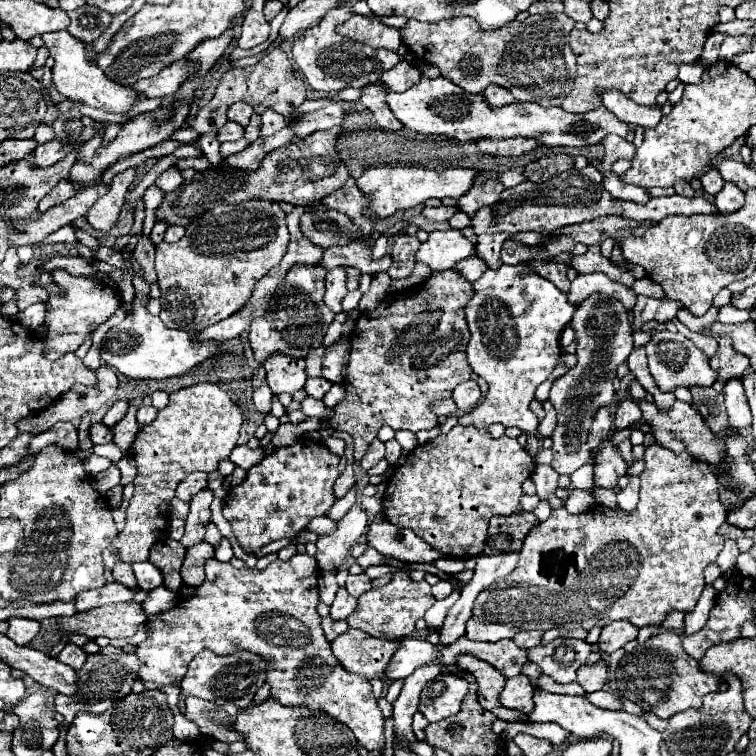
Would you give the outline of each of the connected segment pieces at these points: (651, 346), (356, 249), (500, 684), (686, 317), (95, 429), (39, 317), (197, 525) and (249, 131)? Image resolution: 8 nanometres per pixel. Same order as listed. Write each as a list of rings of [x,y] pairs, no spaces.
[[[670,330],[656,332],[654,338],[646,346],[646,354],[648,354],[650,374],[654,376],[656,386],[662,392],[674,392],[680,386],[686,386],[686,388],[712,386],[716,380],[716,372],[710,368],[708,358],[680,332],[670,332]]]
[[[362,238],[362,240],[352,240],[346,246],[332,246],[324,252],[324,258],[320,266],[324,270],[332,270],[336,266],[352,266],[358,268],[362,274],[378,274],[378,272],[387,272],[392,264],[390,254],[384,254],[382,258],[374,260],[372,258],[372,248],[374,240],[372,238]]]
[[[468,654],[460,656],[458,664],[460,664],[460,670],[468,670],[470,674],[476,676],[478,702],[482,704],[482,708],[490,710],[496,718],[506,720],[506,722],[530,722],[524,712],[512,710],[512,708],[504,708],[500,704],[500,688],[504,688],[506,676],[502,676],[490,664],[484,664],[482,660],[476,660],[474,656],[468,656]]]
[[[682,308],[682,312],[678,314],[678,320],[692,332],[698,332],[698,334],[708,334],[708,326],[712,322],[716,322],[716,314],[718,314],[718,308],[710,308],[704,316],[694,316],[692,312],[688,312],[686,308]]]
[[[92,424],[90,426],[90,440],[94,444],[106,444],[112,442],[112,430],[104,424]]]
[[[40,302],[40,304],[32,304],[26,310],[22,310],[18,314],[18,322],[28,330],[36,330],[44,322],[44,316],[46,316],[46,304]]]
[[[208,488],[198,492],[190,500],[186,518],[186,532],[180,540],[182,546],[192,546],[192,544],[198,544],[204,540],[206,524],[210,522],[211,518],[210,502],[212,502],[212,492]]]
[[[252,114],[250,124],[246,126],[246,134],[244,134],[244,138],[252,144],[258,136],[260,136],[260,114]]]

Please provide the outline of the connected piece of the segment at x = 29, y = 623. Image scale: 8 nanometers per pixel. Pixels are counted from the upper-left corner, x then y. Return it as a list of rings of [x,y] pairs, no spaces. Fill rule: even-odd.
[[[10,618],[10,628],[6,636],[14,640],[20,646],[26,646],[32,638],[36,638],[40,632],[40,622],[38,620],[28,620],[28,618]]]

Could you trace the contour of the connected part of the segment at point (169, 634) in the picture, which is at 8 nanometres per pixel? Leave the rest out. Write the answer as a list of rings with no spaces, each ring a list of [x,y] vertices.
[[[296,554],[296,556],[292,556],[292,558],[286,560],[286,562],[274,560],[274,562],[272,562],[268,568],[264,568],[264,570],[258,570],[258,568],[240,568],[240,570],[238,570],[238,568],[234,568],[230,562],[220,562],[220,560],[216,560],[216,558],[210,558],[210,560],[206,562],[206,580],[204,580],[202,586],[196,588],[196,594],[194,594],[192,598],[188,598],[188,600],[176,604],[172,610],[168,610],[168,612],[164,612],[164,614],[156,614],[156,616],[150,616],[150,618],[148,618],[150,636],[148,636],[146,642],[142,642],[140,646],[136,646],[136,656],[140,658],[140,680],[152,682],[152,684],[158,684],[158,686],[178,684],[178,682],[184,678],[186,668],[188,668],[188,664],[192,662],[192,658],[194,658],[198,652],[202,652],[202,650],[210,650],[210,652],[214,652],[216,656],[228,656],[228,654],[234,654],[234,652],[238,652],[238,650],[248,650],[248,652],[252,652],[252,654],[256,654],[256,656],[260,656],[260,658],[264,658],[264,660],[268,662],[266,684],[270,684],[270,698],[272,698],[272,700],[278,700],[278,702],[284,704],[284,706],[306,706],[306,708],[312,708],[312,712],[324,712],[324,714],[328,714],[328,716],[340,720],[342,724],[346,724],[346,726],[354,732],[356,740],[358,740],[366,750],[382,750],[382,746],[384,746],[384,718],[382,718],[382,712],[380,712],[380,708],[378,708],[378,704],[376,704],[376,700],[374,700],[372,686],[370,686],[368,680],[364,680],[364,678],[360,678],[360,676],[352,676],[350,672],[346,672],[344,666],[340,664],[340,660],[332,654],[332,646],[330,646],[330,642],[326,640],[326,636],[324,636],[324,632],[322,632],[322,626],[320,626],[320,620],[322,620],[322,618],[320,618],[318,610],[316,610],[318,602],[320,602],[320,594],[318,594],[318,566],[316,566],[316,560],[314,560],[312,556],[308,556],[308,554]]]

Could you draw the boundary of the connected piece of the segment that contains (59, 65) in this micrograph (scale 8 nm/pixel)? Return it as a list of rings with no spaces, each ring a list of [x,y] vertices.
[[[66,30],[42,34],[42,40],[44,40],[44,46],[50,50],[50,56],[54,58],[54,68],[52,68],[54,86],[68,100],[80,100],[92,108],[102,108],[106,112],[118,112],[118,114],[128,114],[132,110],[132,106],[136,106],[138,102],[144,100],[144,94],[132,90],[130,86],[112,82],[110,78],[106,78],[106,74],[100,68],[92,66],[86,58],[82,42],[76,40],[74,36],[70,36]]]

